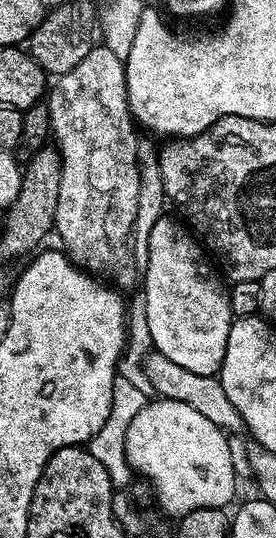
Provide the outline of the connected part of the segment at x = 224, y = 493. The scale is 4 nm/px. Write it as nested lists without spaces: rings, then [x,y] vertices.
[[[157,397],[148,401],[130,422],[130,428],[126,430],[126,454],[133,471],[150,483],[161,511],[168,516],[183,516],[198,508],[227,507],[228,501],[235,496],[238,479],[231,463],[228,437],[214,420],[208,420],[198,412],[198,408],[176,399]]]

